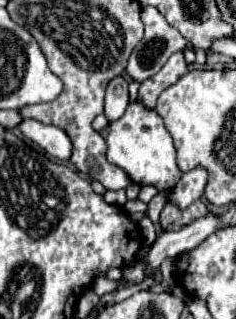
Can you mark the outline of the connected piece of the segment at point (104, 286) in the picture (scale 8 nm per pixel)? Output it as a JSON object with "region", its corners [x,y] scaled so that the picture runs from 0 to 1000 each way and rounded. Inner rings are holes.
{"region":[[[419,868],[411,881],[394,881],[386,906],[403,906],[403,918],[411,918],[419,931],[436,931],[445,918],[496,906],[496,881],[462,881],[462,875],[445,875],[445,868]]]}

